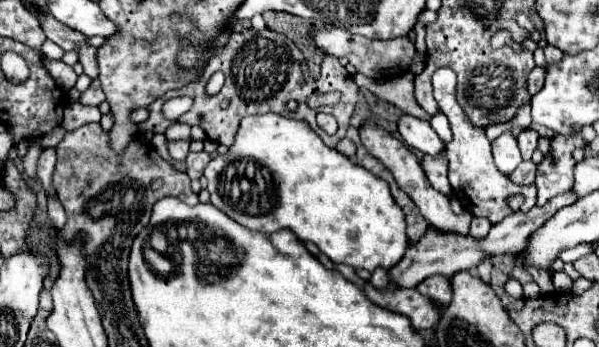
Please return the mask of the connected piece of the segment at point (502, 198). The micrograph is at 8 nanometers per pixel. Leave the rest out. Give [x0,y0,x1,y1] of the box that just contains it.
[432,68,536,224]

